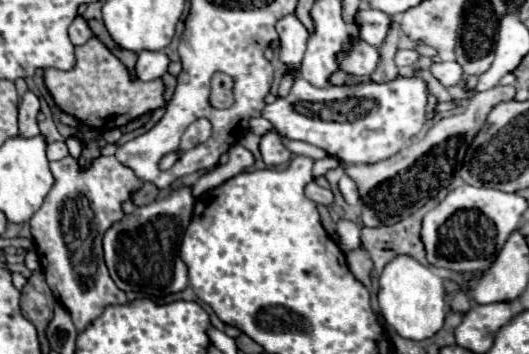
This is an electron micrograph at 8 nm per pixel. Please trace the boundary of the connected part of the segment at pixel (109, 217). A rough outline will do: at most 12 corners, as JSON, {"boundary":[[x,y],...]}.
{"boundary":[[116,156],[50,162],[30,220],[46,284],[84,330],[126,304],[102,236],[142,180]]}

